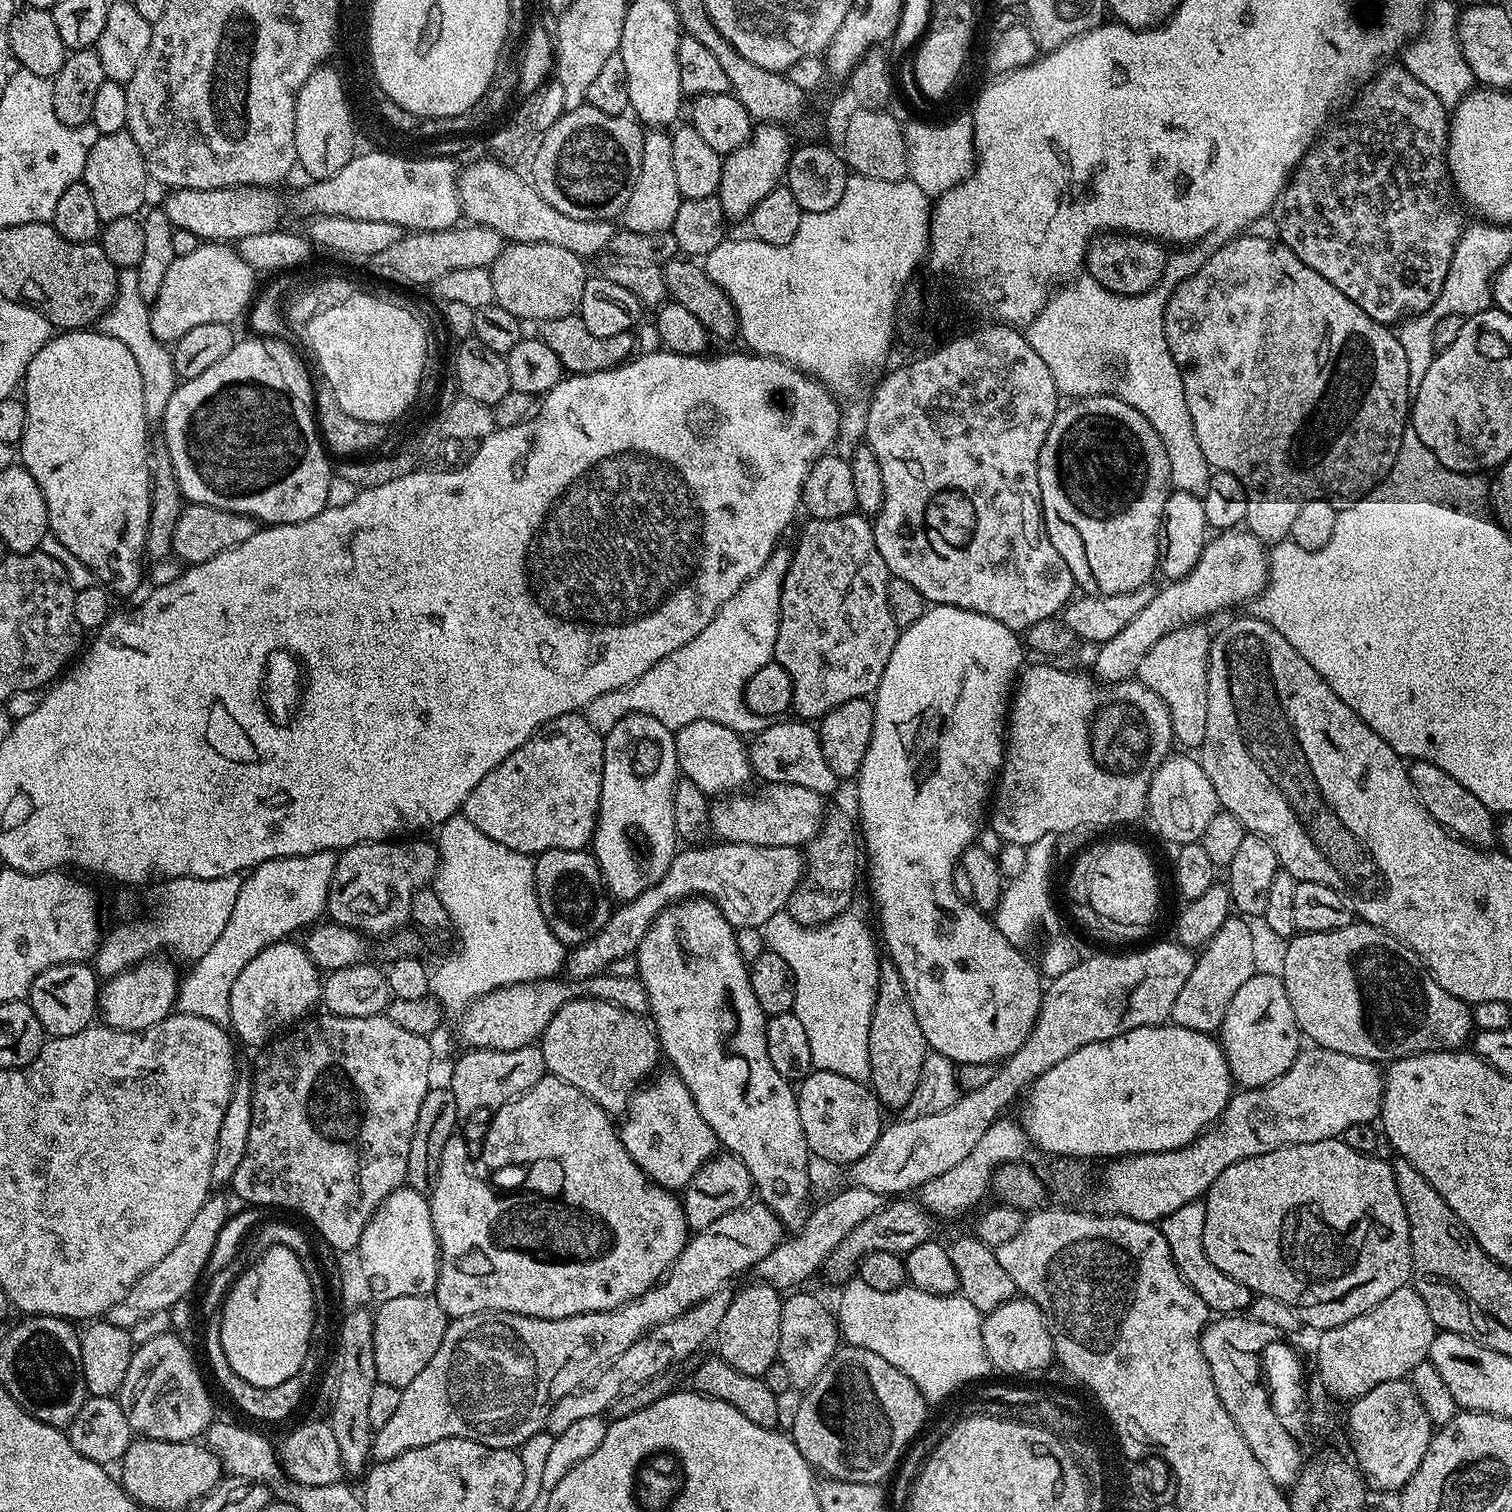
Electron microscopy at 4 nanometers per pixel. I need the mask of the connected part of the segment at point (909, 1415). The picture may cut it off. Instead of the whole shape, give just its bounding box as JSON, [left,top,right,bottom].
[790,1346,930,1484]

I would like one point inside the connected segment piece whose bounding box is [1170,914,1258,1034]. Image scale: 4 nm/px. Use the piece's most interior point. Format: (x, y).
(1228, 960)

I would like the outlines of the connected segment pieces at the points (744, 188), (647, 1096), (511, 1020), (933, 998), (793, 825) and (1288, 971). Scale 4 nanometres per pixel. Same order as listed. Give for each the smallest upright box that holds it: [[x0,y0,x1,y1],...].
[[719,123,788,220],[618,1071,718,1190],[459,974,648,1050],[854,604,1042,1066],[709,784,825,846],[1282,922,1474,1062]]

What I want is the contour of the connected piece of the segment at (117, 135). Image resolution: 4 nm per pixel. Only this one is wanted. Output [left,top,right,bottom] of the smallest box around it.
[82,130,150,221]

